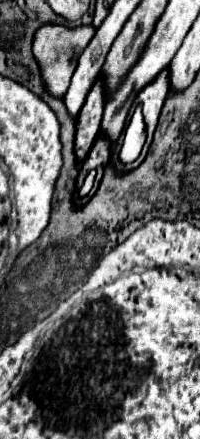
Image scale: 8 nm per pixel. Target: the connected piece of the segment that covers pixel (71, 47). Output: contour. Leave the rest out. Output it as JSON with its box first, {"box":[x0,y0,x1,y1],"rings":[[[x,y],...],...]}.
{"box":[33,24,95,98],"rings":[[[47,24],[47,26],[41,26],[37,30],[37,34],[33,38],[33,56],[39,64],[39,72],[41,72],[41,78],[45,82],[45,90],[53,98],[65,96],[69,82],[71,82],[71,76],[73,76],[75,66],[77,66],[77,58],[85,50],[85,46],[93,38],[93,34],[95,34],[93,26],[79,26],[79,28],[71,30],[71,28],[65,28],[65,26]]]}

